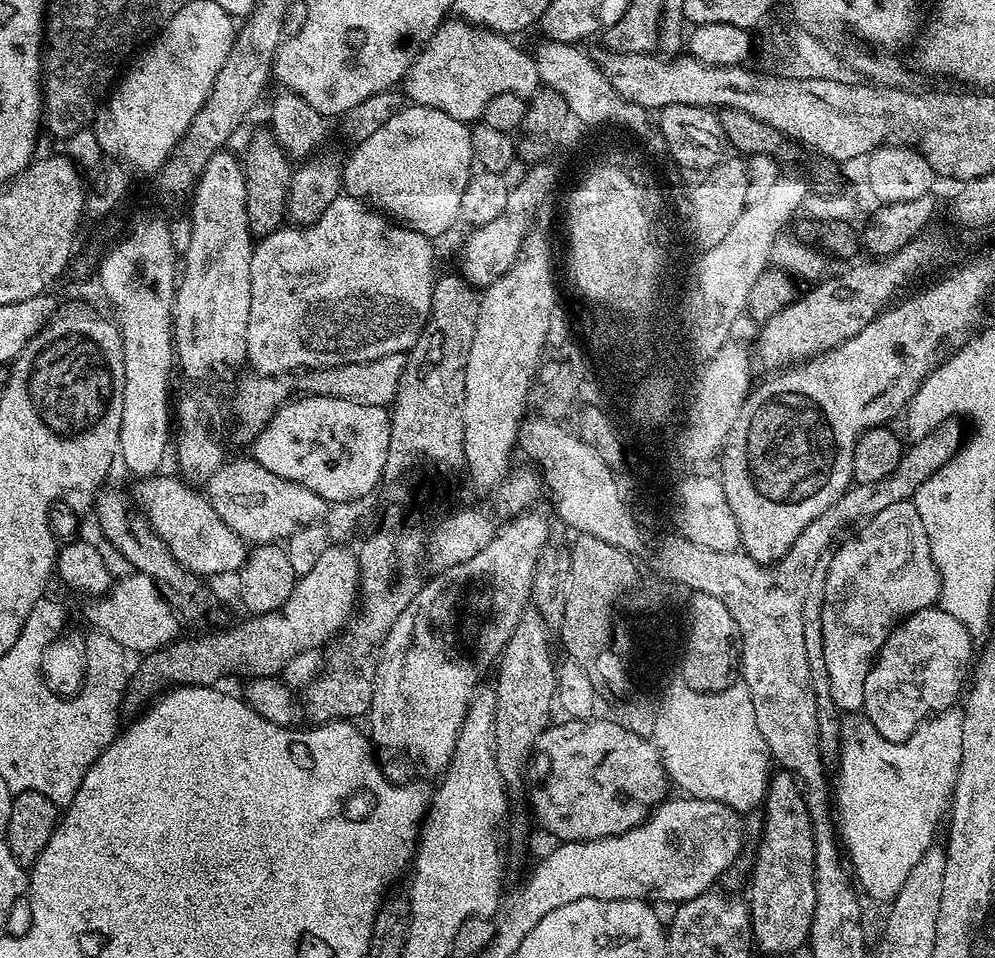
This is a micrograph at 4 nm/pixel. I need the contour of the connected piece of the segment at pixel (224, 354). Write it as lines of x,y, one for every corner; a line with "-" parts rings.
229,150
215,152
206,162
196,191
190,197
192,204
192,229
188,232
188,249
182,252
182,271
176,286
176,301
172,307
172,335
174,356
178,368
188,380
208,380
235,364
244,364
246,350
246,326
250,322
250,258
254,237
248,228
246,210
246,182
244,165

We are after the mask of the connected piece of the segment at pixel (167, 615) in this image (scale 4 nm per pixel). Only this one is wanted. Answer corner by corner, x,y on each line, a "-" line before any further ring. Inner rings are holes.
133,571
131,574
117,579
111,589
95,601
88,616
99,631
107,632
114,642
118,642
129,653
147,654
167,648
181,635
179,615
160,593
160,587
146,574

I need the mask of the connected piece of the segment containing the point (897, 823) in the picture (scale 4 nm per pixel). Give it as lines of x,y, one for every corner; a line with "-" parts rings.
849,715
841,723
838,822
842,827
842,844
858,884
860,879
859,887
864,887
876,900
891,902
896,899
907,876
937,839
940,823
943,825
949,815
962,762
962,728
948,728
948,724
956,724
956,720
940,720
940,724
924,728
916,740
910,737
899,744
882,738
863,715

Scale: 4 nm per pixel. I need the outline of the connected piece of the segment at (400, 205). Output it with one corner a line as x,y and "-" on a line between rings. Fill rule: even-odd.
406,106
394,114
386,126
378,126
370,138
353,147
356,149
352,157
342,164
343,191
403,227
412,228
429,238
444,236
460,220
462,194
466,194
468,179
474,174
471,134
472,128
465,121
450,118
450,114
442,114
442,110

